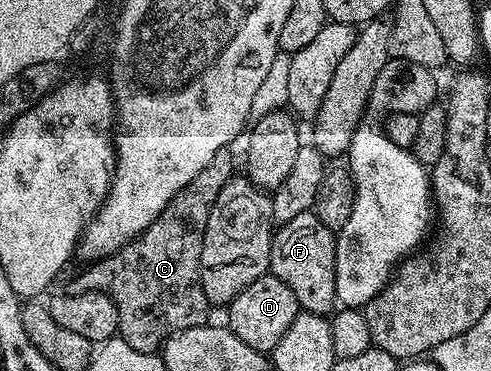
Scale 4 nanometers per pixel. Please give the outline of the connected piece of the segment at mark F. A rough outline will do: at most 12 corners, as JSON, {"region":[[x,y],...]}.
{"region":[[312,212],[273,235],[271,273],[334,313],[337,234]]}

